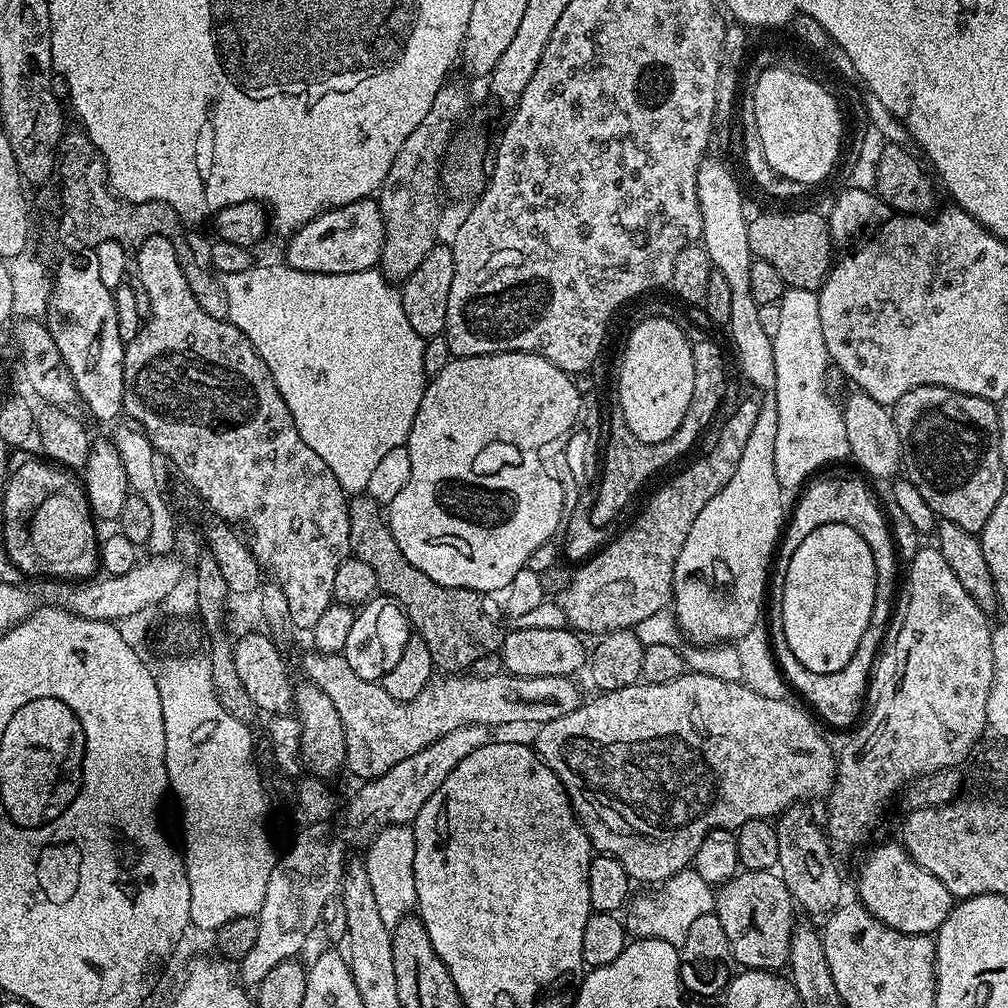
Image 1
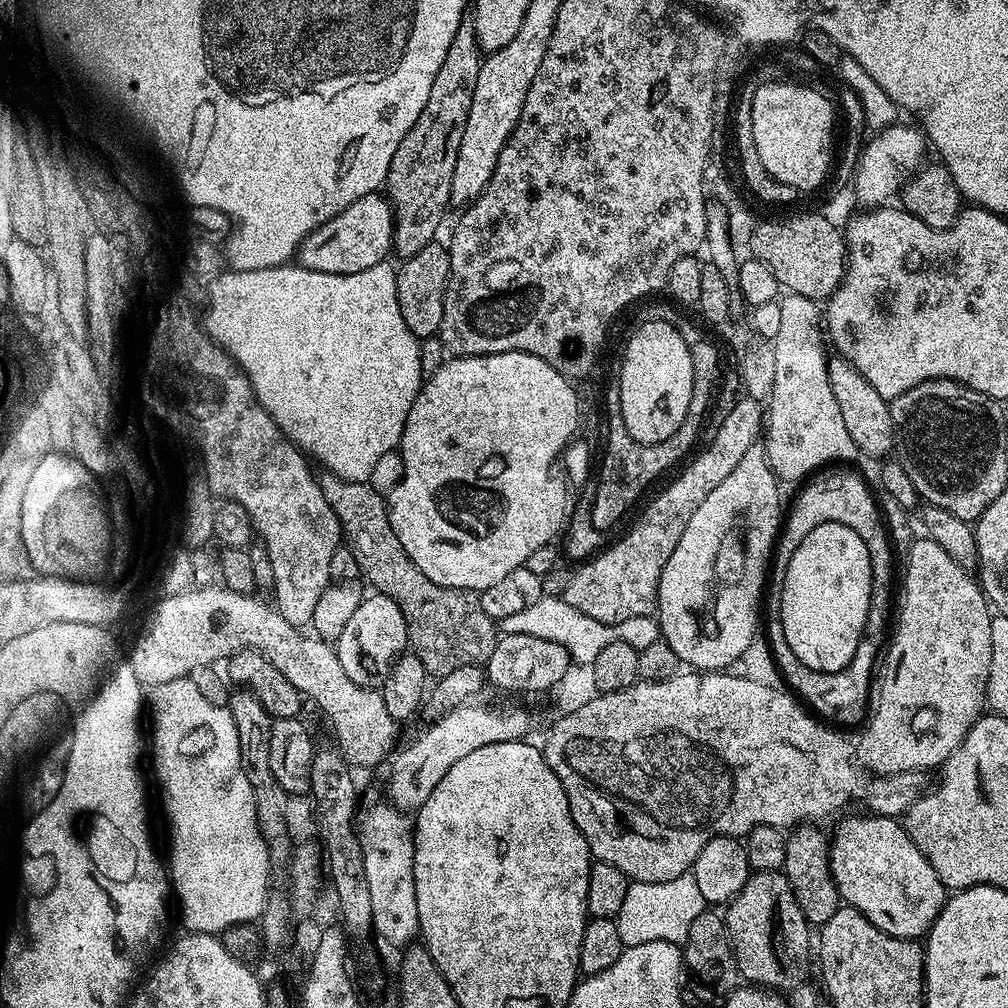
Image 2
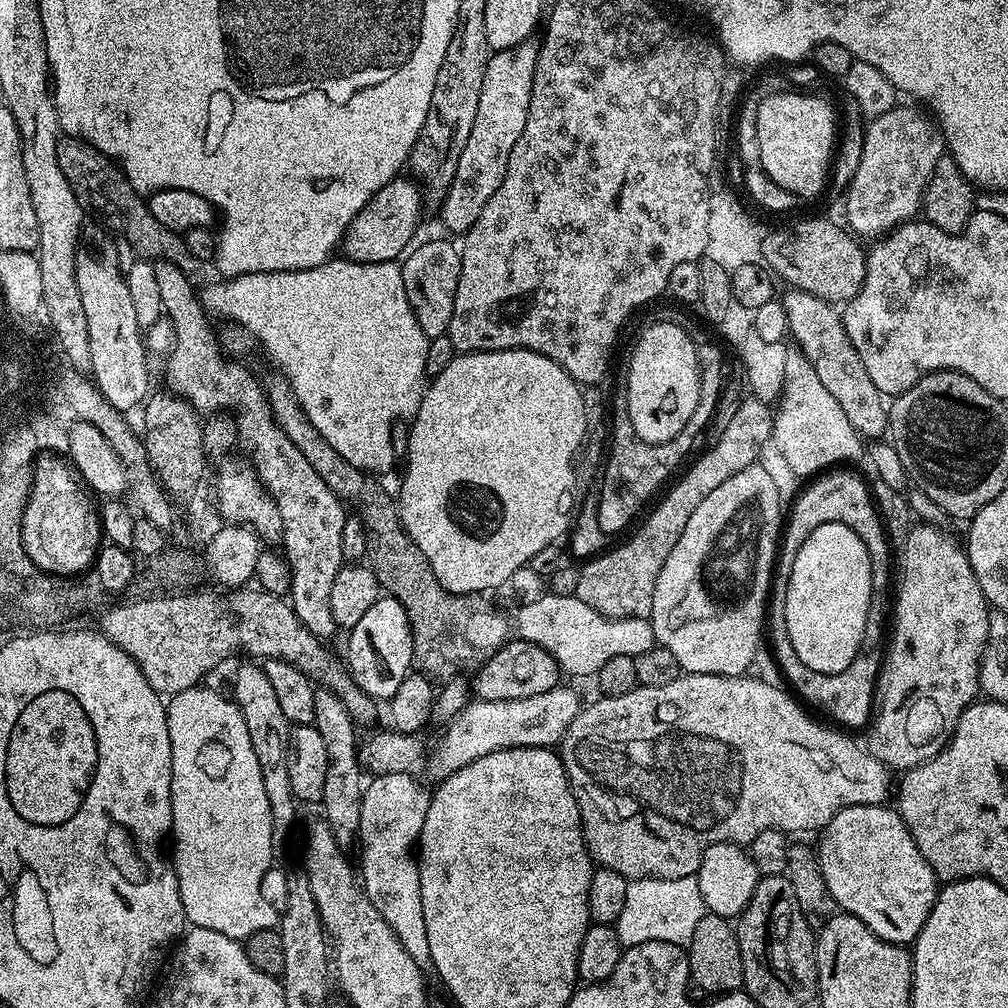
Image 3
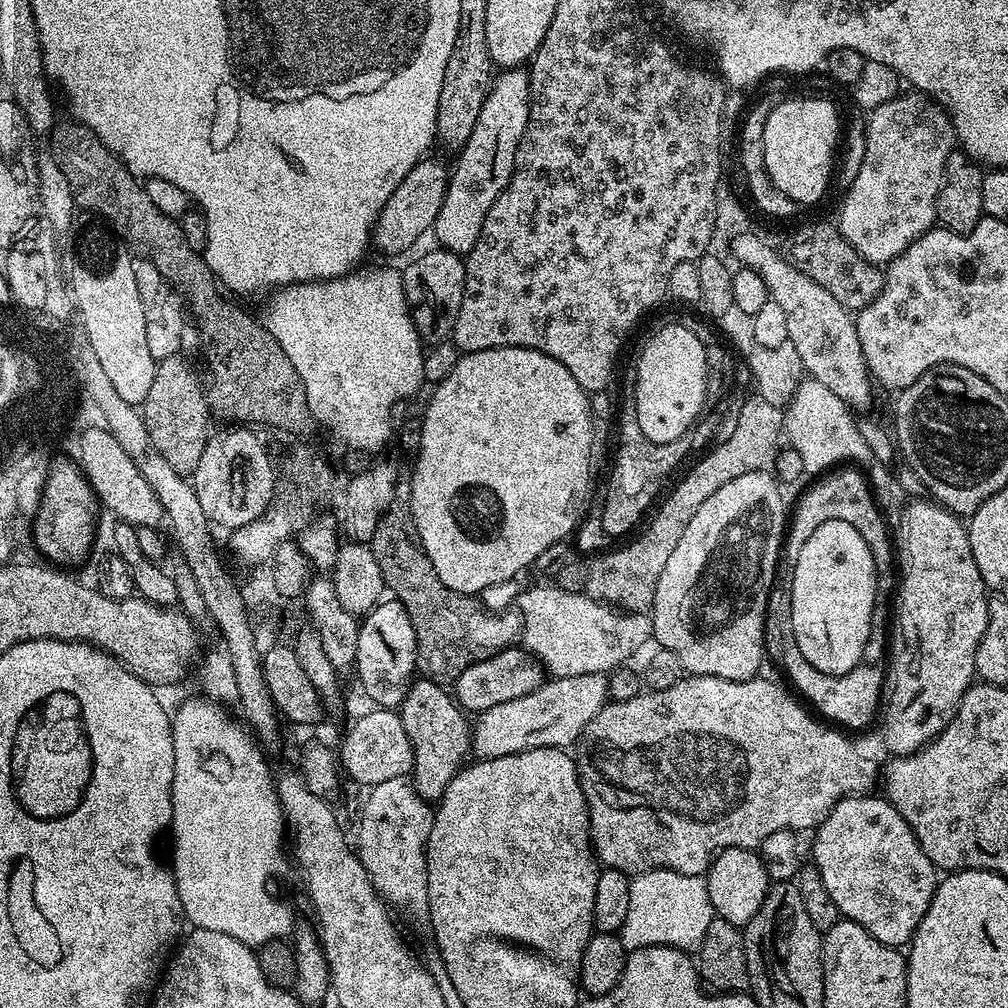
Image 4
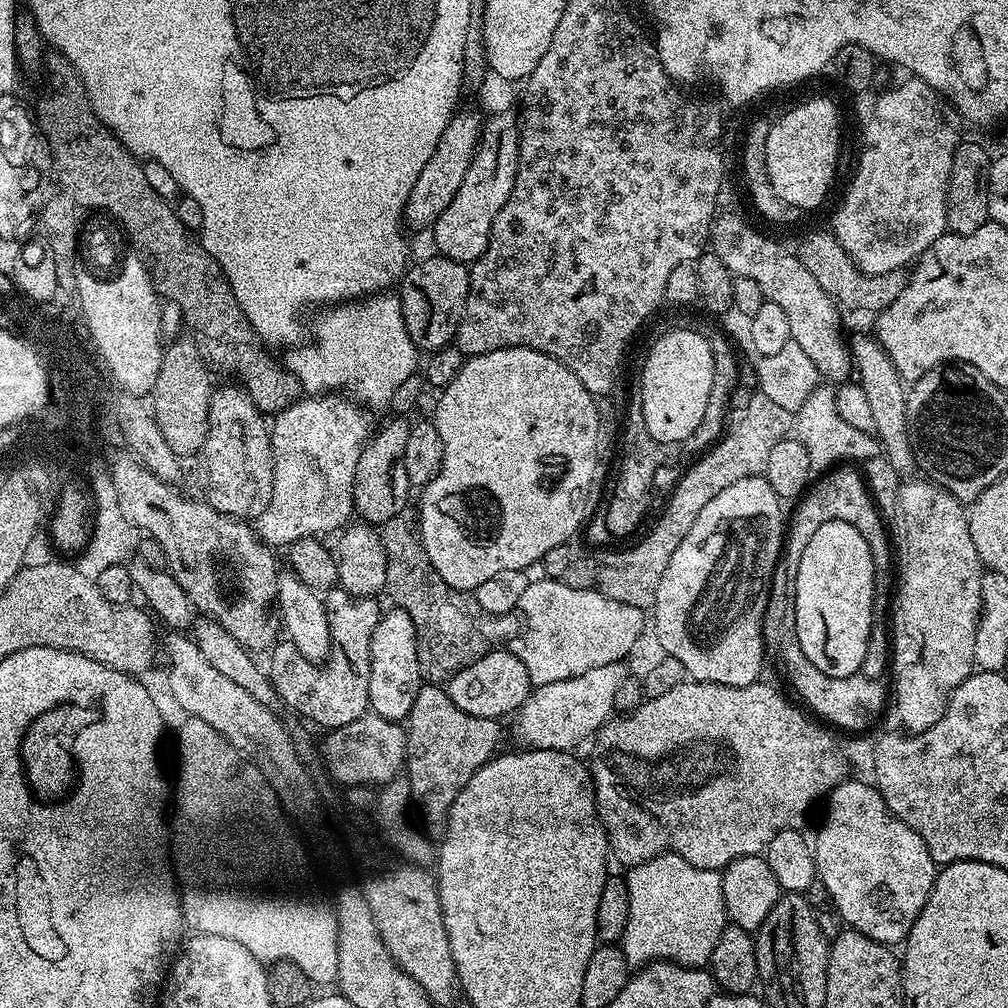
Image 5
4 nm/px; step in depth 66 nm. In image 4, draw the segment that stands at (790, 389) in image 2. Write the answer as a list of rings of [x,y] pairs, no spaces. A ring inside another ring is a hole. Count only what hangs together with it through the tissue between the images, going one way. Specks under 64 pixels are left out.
[[[811,378],[802,379],[792,400],[783,409],[783,414],[783,435],[792,443],[806,471],[820,474],[845,462],[864,466],[872,460],[870,446],[866,446],[866,438],[862,438],[857,417],[842,402],[842,398],[838,398],[838,394],[833,394],[827,386],[822,386],[822,382]]]

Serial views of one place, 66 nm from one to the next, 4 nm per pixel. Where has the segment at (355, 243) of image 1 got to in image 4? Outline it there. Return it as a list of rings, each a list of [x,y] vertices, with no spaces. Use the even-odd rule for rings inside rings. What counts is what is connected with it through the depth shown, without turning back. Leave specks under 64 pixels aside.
[[[425,158],[402,178],[402,182],[390,194],[386,206],[380,211],[374,229],[374,248],[385,252],[388,256],[396,256],[404,252],[424,231],[431,229],[438,218],[438,210],[442,210],[444,195],[448,189],[449,165],[440,160]]]

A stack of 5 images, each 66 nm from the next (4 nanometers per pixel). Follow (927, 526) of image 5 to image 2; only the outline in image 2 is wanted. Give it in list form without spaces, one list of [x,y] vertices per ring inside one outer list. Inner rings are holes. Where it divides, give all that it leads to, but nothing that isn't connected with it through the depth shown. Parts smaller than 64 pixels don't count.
[[[916,538],[903,562],[904,593],[898,596],[898,611],[887,645],[888,657],[882,660],[884,681],[878,684],[880,697],[877,700],[875,697],[874,707],[863,725],[860,745],[857,743],[854,748],[857,761],[878,776],[939,769],[962,746],[966,734],[985,711],[988,699],[993,613],[977,577],[969,569],[958,566],[938,542],[927,538]]]

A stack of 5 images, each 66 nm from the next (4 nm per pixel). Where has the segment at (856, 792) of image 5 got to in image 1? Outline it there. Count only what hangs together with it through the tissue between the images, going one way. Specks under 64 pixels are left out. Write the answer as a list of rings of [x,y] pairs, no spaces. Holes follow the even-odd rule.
[[[900,842],[880,844],[869,850],[856,876],[856,892],[860,895],[859,903],[874,918],[894,930],[919,936],[935,934],[942,922],[946,922],[954,903],[950,890],[934,874],[908,859],[908,852]]]

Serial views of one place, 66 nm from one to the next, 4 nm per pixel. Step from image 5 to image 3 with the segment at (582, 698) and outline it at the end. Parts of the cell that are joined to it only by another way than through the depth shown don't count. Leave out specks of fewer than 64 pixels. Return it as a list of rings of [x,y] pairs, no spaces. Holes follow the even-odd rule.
[[[557,686],[546,694],[513,700],[473,699],[455,719],[443,729],[444,737],[427,757],[428,776],[432,782],[445,780],[470,762],[486,754],[507,748],[552,748],[559,745],[570,722],[580,713],[582,699],[572,688]],[[432,754],[432,757],[431,757]]]

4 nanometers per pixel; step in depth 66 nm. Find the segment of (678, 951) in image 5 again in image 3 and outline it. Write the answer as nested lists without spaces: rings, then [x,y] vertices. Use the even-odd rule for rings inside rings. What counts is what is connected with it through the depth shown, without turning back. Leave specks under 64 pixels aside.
[[[695,876],[646,878],[629,883],[626,906],[622,906],[622,914],[616,919],[614,927],[624,948],[633,948],[642,942],[670,942],[687,946],[705,914],[702,890],[698,890]]]

